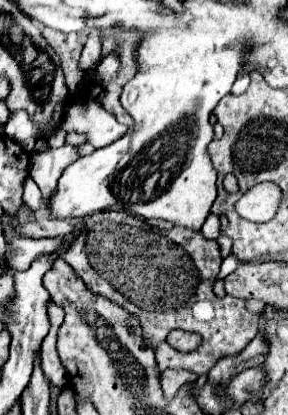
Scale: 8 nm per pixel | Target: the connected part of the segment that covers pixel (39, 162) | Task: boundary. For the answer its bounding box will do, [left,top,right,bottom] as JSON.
[30,145,78,209]

